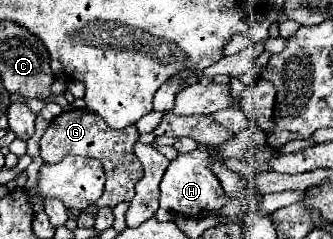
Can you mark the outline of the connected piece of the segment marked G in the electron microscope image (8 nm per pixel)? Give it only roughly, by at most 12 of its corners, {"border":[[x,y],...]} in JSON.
{"border":[[89,110],[57,116],[41,158],[69,154],[103,162],[97,208],[129,202],[143,170],[135,126],[113,130]]}

